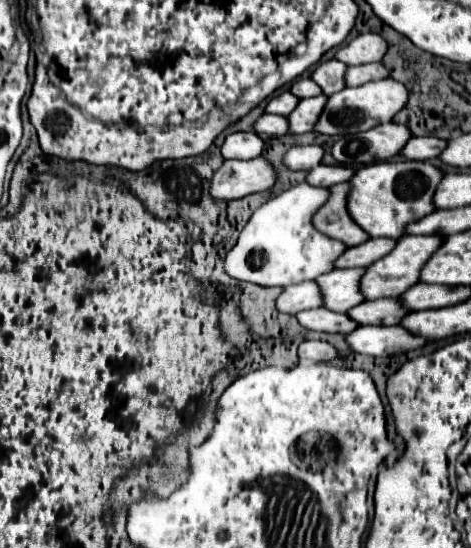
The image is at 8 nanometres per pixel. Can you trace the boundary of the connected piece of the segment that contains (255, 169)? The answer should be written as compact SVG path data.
M265 157L249 161L225 161L211 181L211 195L223 201L241 199L245 195L271 189L275 181L277 173Z

